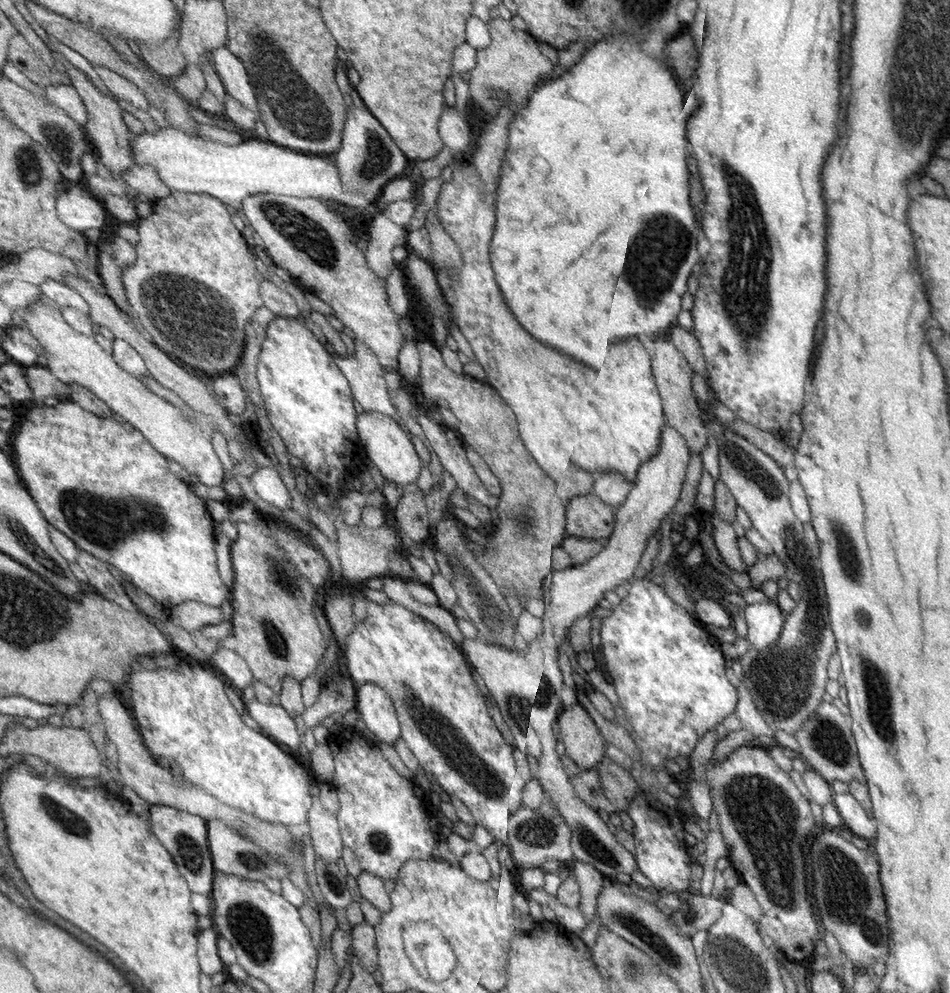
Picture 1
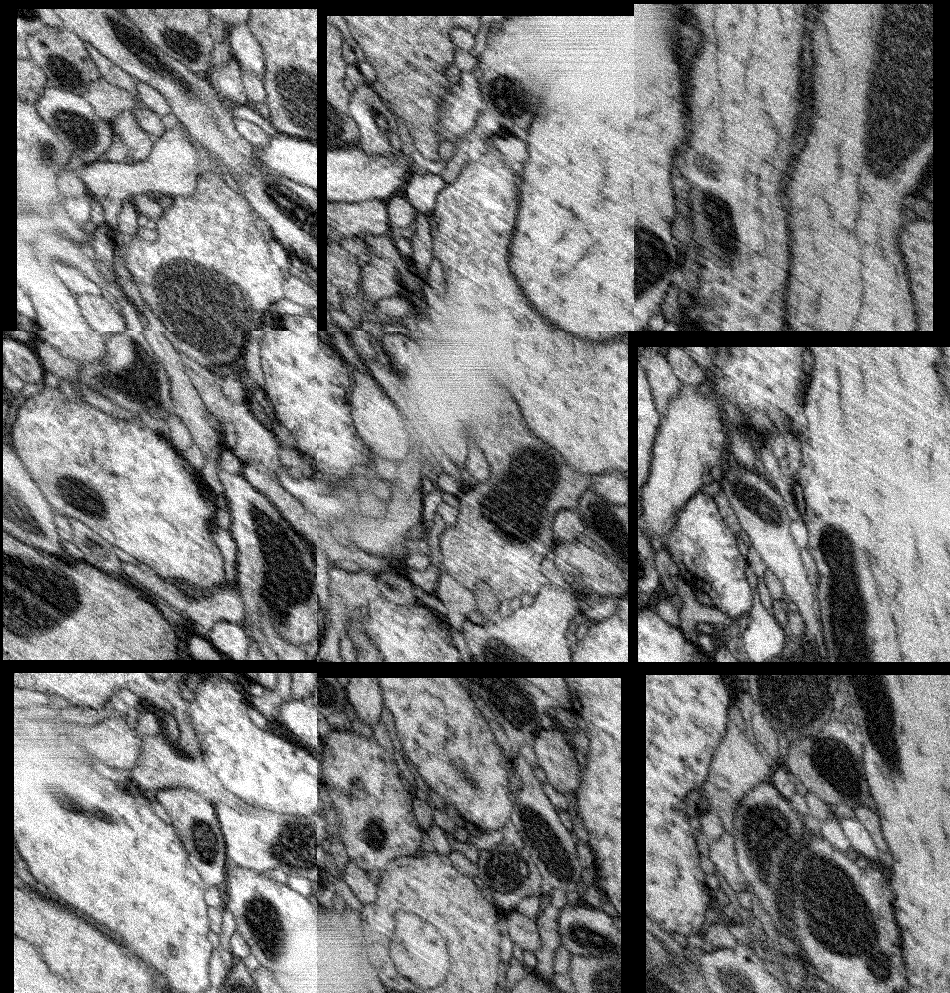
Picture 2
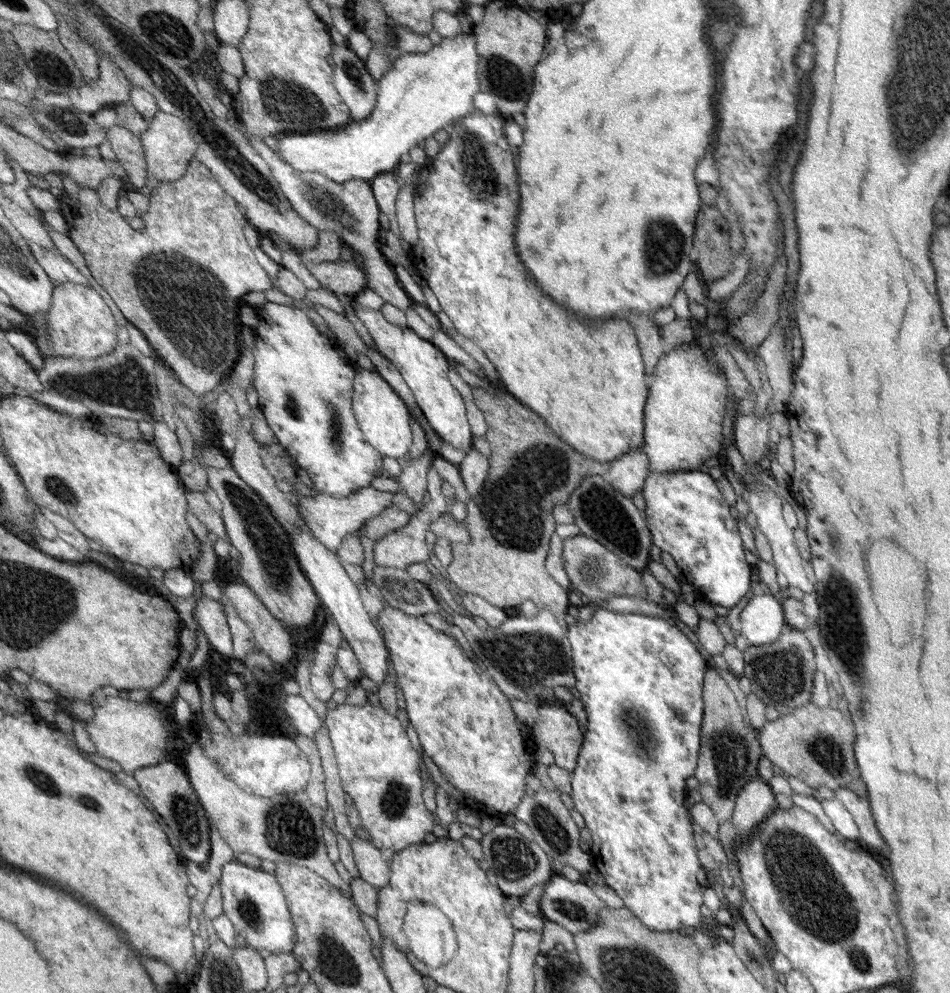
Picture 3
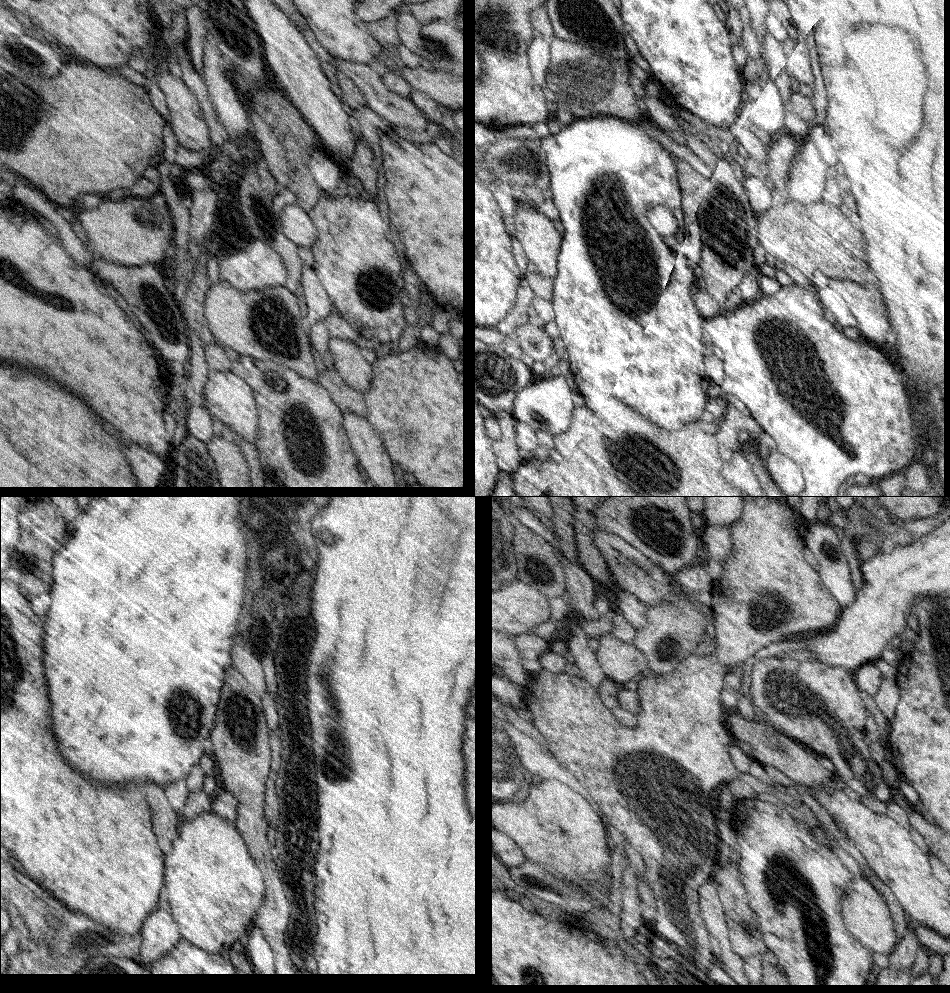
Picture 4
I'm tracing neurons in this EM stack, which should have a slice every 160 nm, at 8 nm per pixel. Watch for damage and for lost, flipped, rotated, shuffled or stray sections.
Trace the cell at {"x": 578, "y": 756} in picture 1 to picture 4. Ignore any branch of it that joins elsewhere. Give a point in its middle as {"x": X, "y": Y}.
{"x": 535, "y": 232}

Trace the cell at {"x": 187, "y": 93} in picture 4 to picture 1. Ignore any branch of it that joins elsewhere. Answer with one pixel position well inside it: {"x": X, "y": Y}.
{"x": 228, "y": 662}

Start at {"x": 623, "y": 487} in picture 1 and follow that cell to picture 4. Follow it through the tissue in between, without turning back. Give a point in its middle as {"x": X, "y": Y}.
{"x": 159, "y": 933}

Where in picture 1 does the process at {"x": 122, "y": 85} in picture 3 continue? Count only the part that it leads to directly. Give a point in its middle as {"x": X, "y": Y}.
{"x": 67, "y": 97}

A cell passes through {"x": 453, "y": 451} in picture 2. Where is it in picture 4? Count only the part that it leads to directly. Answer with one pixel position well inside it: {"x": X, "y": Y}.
{"x": 889, "y": 849}

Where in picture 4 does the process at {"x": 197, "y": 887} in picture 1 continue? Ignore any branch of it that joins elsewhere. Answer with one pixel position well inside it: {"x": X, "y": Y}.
{"x": 144, "y": 287}

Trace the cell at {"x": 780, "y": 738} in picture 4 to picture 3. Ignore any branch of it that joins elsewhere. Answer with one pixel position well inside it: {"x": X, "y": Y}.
{"x": 348, "y": 278}

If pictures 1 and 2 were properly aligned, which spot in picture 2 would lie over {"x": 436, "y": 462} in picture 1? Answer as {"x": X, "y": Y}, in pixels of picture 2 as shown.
{"x": 434, "y": 446}

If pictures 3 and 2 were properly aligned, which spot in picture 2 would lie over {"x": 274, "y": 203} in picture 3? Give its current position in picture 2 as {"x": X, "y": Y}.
{"x": 291, "y": 211}

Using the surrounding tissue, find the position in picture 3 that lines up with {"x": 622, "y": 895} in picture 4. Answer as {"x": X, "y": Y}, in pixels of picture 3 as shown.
{"x": 137, "y": 397}

